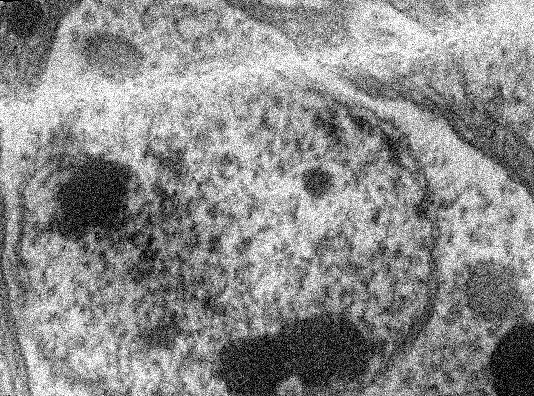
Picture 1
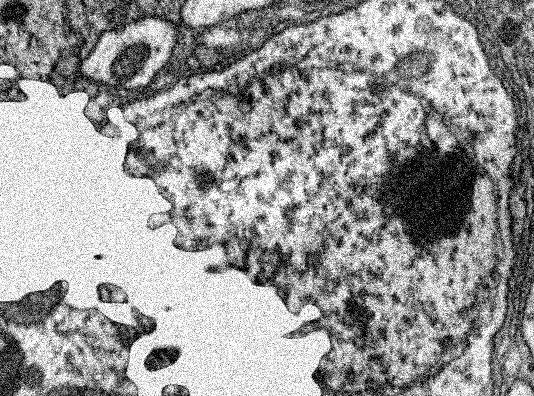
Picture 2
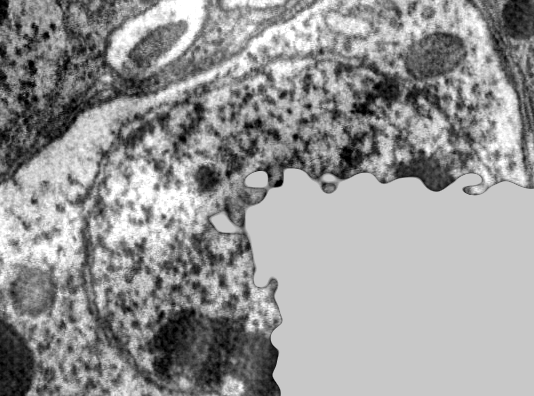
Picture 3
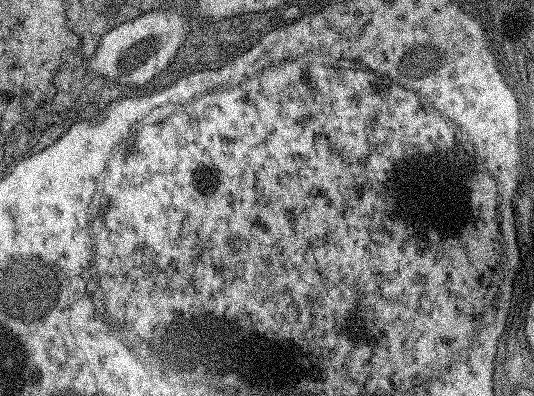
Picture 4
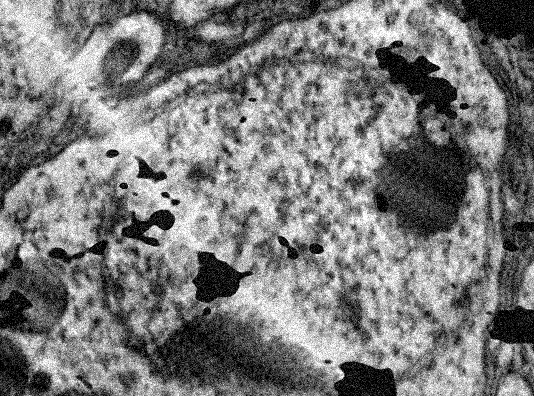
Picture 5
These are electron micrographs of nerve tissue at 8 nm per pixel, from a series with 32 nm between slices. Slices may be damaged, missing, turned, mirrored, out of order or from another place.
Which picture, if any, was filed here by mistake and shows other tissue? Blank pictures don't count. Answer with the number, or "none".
none

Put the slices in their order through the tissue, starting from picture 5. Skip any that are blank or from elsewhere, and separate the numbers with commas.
5, 2, 4, 1, 3

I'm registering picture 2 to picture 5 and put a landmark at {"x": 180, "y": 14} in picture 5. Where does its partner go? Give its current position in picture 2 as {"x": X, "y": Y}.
{"x": 187, "y": 21}

